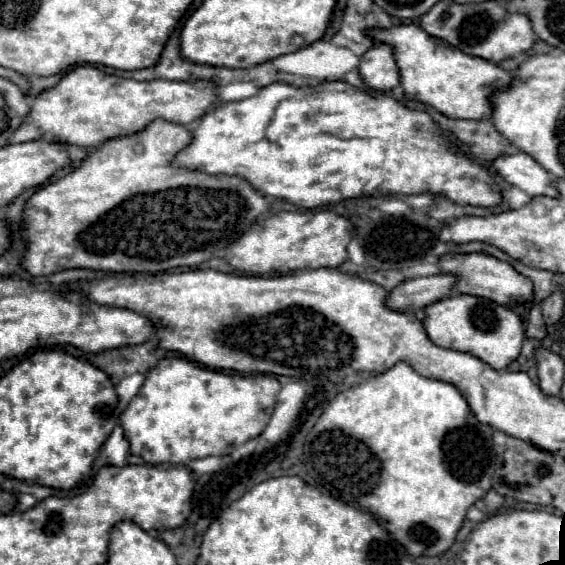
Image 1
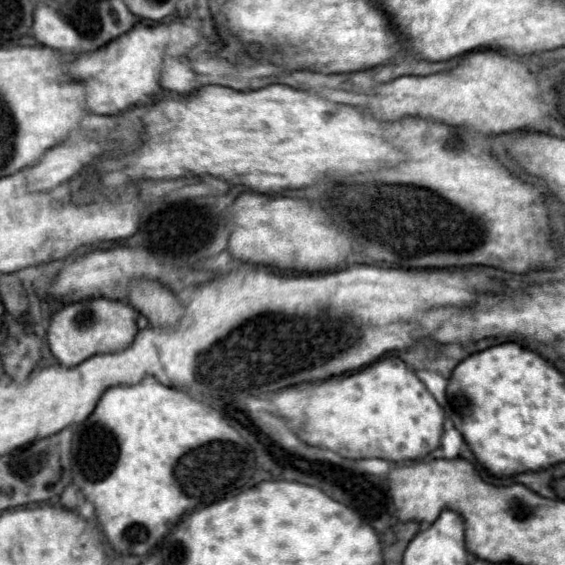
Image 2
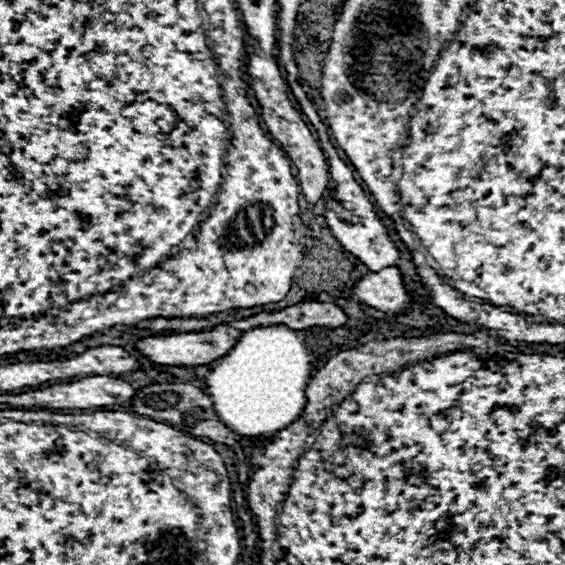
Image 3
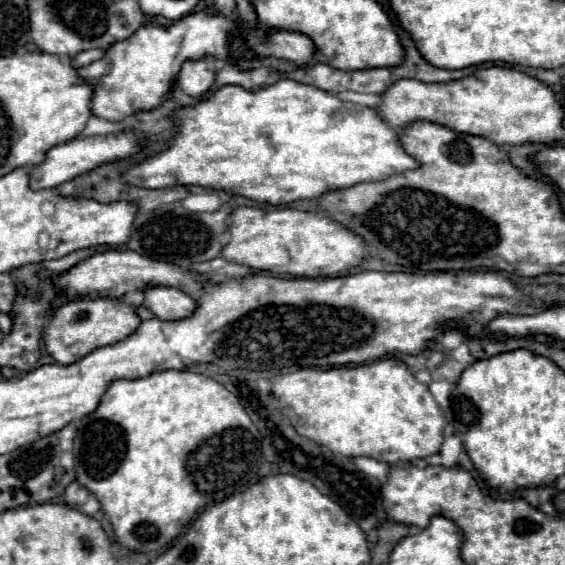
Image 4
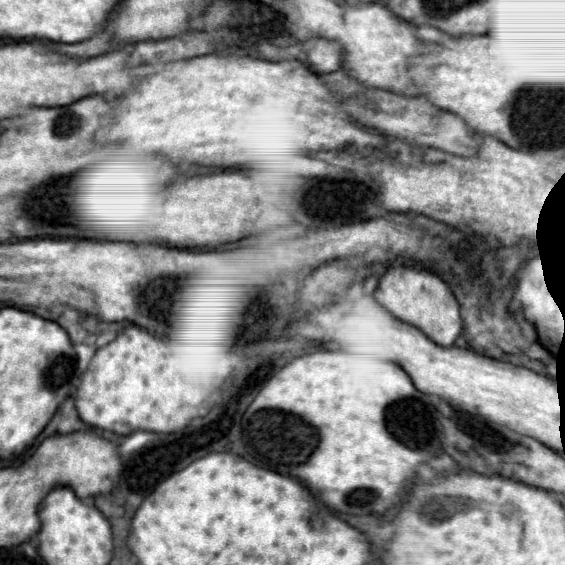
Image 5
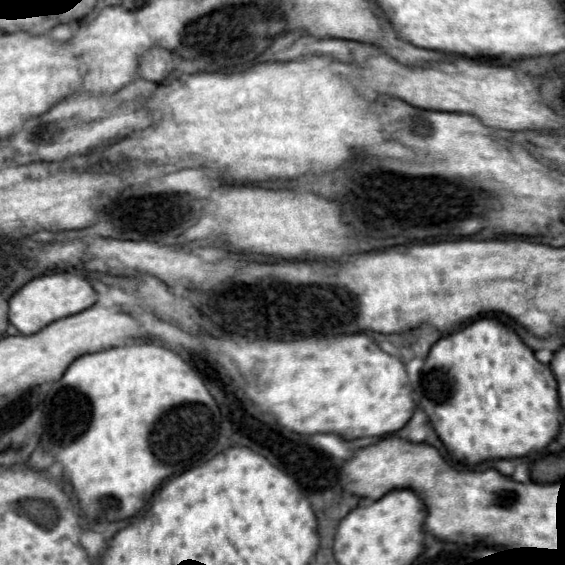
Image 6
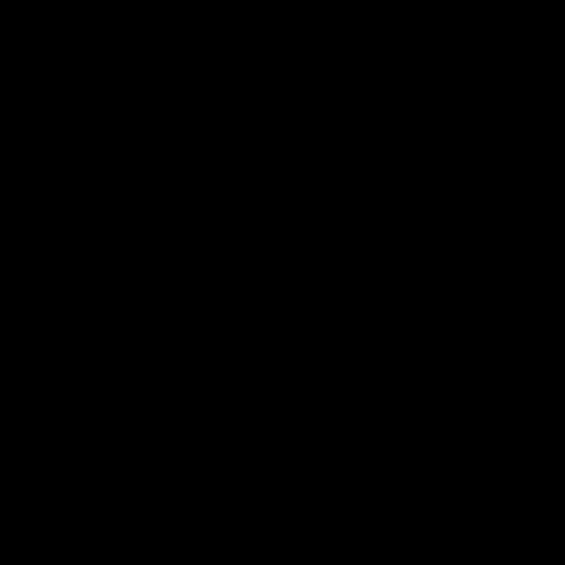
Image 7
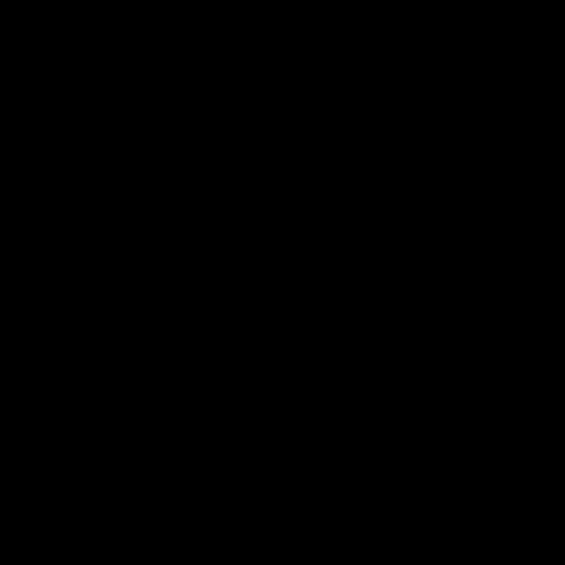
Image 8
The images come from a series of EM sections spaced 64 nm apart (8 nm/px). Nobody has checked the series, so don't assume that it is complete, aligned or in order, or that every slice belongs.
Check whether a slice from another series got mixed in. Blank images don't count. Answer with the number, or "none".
3

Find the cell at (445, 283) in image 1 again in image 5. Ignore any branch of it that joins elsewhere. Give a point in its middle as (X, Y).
(330, 283)

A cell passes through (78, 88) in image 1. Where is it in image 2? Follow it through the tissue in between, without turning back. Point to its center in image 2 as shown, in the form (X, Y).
(483, 91)

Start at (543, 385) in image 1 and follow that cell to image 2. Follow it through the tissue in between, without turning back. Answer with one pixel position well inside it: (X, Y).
(19, 361)

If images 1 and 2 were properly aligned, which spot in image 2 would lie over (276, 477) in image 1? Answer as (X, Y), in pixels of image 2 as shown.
(290, 482)

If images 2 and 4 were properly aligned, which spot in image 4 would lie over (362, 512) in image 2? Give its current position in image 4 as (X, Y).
(348, 510)

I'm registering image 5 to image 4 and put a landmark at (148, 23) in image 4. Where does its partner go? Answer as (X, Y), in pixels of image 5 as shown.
(379, 2)

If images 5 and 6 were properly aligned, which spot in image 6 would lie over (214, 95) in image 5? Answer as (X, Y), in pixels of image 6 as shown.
(255, 105)

